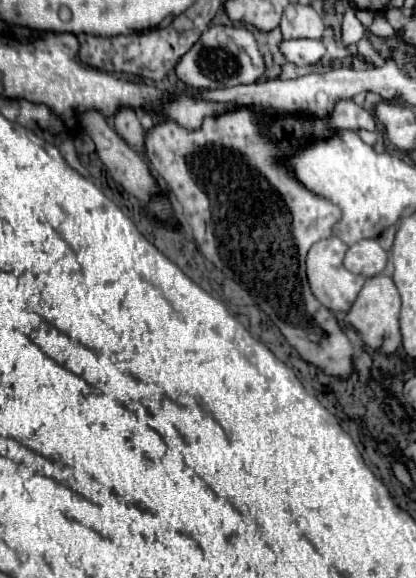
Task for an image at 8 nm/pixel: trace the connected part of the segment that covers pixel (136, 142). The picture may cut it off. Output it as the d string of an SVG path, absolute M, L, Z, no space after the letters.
M123 106L115 112L115 130L127 144L143 152L143 128L139 124L137 112L131 106Z

